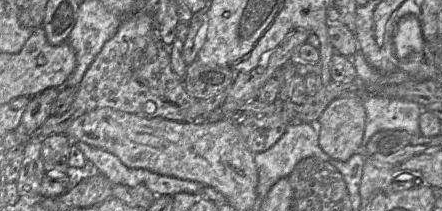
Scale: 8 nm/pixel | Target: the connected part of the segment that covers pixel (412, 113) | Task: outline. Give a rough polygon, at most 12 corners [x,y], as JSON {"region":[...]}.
{"region":[[382,96],[363,101],[361,148],[380,131],[420,134],[422,107]]}

